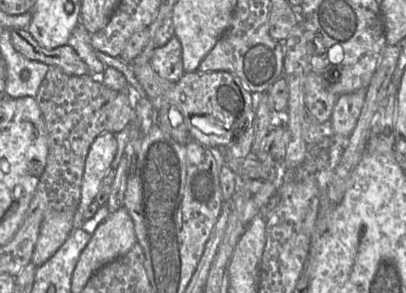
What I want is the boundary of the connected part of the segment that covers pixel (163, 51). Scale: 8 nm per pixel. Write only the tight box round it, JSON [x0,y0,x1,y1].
[150,36,186,82]

